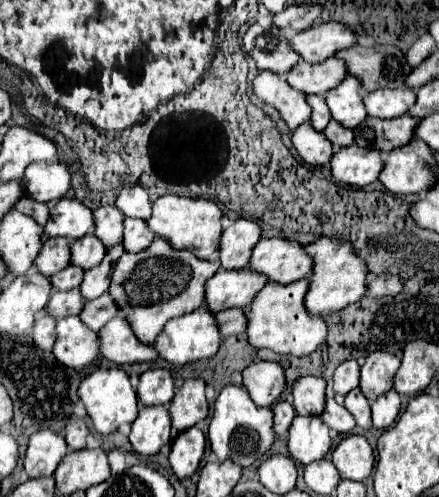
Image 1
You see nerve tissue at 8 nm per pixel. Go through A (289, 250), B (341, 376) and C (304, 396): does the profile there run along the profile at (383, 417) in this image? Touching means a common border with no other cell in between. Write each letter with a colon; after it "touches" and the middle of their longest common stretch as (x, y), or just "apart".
A: apart
B: apart
C: apart

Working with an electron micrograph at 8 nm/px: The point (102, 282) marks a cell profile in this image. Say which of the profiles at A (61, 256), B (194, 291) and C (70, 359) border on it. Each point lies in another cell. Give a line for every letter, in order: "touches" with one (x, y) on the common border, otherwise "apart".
A: apart
B: touches (112, 271)
C: apart

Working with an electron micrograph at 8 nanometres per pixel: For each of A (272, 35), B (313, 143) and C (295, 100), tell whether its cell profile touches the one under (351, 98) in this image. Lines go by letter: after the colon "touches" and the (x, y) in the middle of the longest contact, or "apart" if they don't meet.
A: apart
B: apart
C: apart

